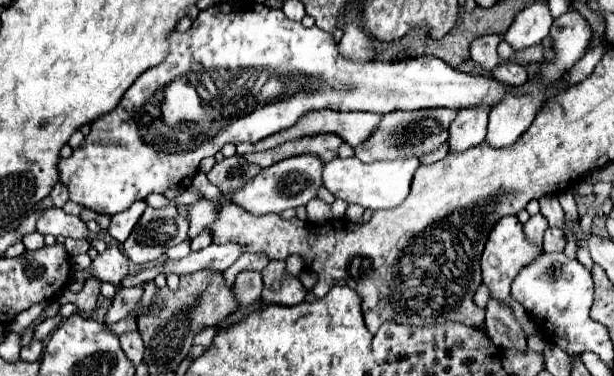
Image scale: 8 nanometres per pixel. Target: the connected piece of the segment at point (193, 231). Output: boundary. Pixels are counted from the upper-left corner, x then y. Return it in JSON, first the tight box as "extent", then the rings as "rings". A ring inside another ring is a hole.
{"extent":[187,201,219,237],"rings":[[[197,201],[197,203],[191,203],[187,205],[187,215],[189,215],[189,221],[191,221],[191,227],[189,227],[189,237],[197,237],[201,231],[205,231],[217,217],[217,209],[219,205],[213,203],[213,201]]]}

